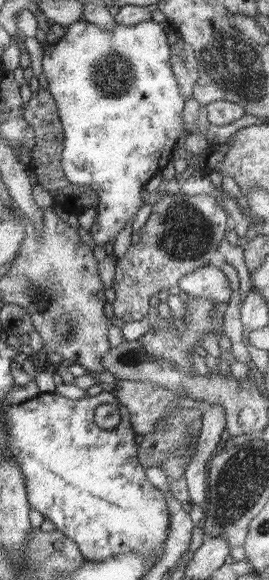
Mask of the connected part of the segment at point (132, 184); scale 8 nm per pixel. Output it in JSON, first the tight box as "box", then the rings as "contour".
{"box":[43,20,184,247],"contour":[[[80,20],[71,23],[66,31],[58,42],[43,51],[43,73],[63,127],[61,168],[76,189],[98,193],[96,218],[88,234],[96,246],[104,247],[133,222],[138,210],[144,206],[144,185],[167,167],[170,153],[176,149],[174,145],[182,135],[184,96],[170,63],[170,43],[160,23],[150,20],[131,26],[116,24],[108,32],[88,20]]]}

